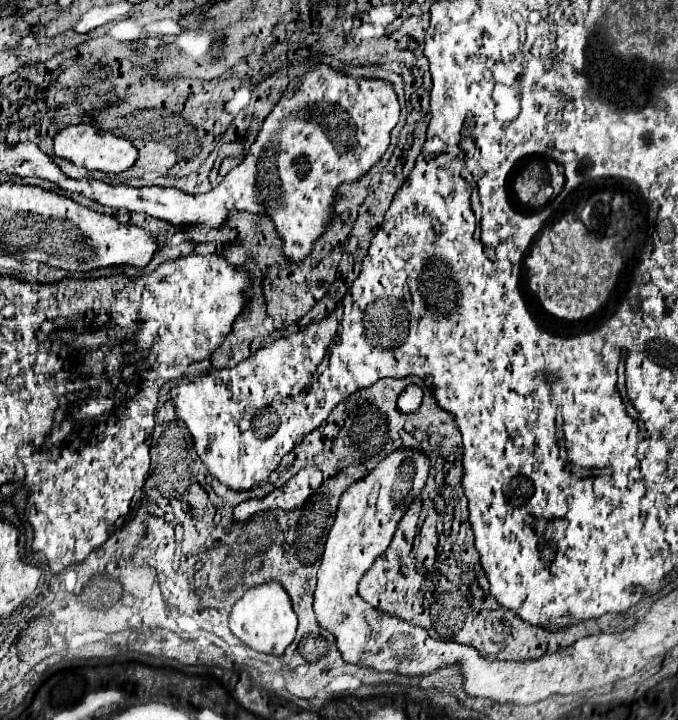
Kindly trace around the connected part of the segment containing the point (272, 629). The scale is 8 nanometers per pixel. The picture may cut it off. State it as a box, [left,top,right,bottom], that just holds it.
[230,582,296,656]

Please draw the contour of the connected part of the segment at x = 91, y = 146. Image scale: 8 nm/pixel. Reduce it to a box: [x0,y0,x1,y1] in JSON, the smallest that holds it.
[54,124,138,172]

